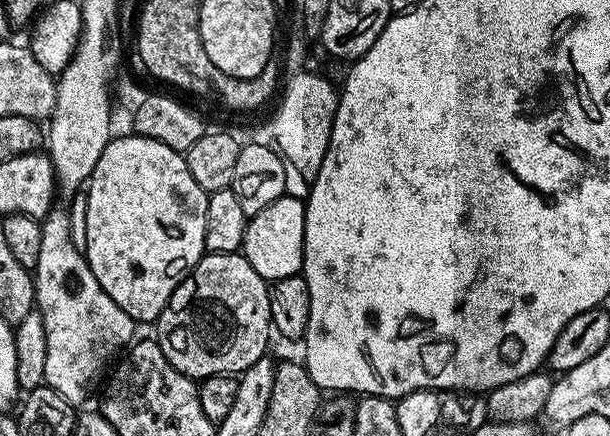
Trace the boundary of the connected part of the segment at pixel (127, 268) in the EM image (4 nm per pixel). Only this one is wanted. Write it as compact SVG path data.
M133 132L127 134L127 138L111 137L104 152L100 152L100 160L96 160L96 168L85 187L86 244L84 253L86 263L92 268L92 276L96 276L96 280L100 280L100 288L104 288L104 292L108 292L108 296L112 296L114 303L120 308L124 308L124 312L128 312L128 316L132 316L135 323L150 322L150 324L154 324L162 315L162 310L168 304L172 292L176 292L178 285L188 277L190 271L194 269L194 265L201 260L202 255L207 253L204 244L204 224L208 212L208 192L204 188L200 188L200 184L196 184L192 172L188 172L185 157L179 151L168 148L168 144L160 144L151 138L144 138L140 134Z

